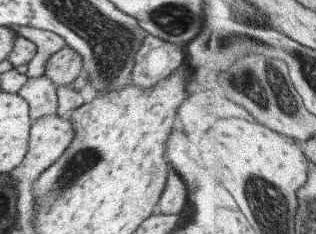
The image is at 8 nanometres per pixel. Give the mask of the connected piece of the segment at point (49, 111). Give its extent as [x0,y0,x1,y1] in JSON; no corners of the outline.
[18,76,58,122]

